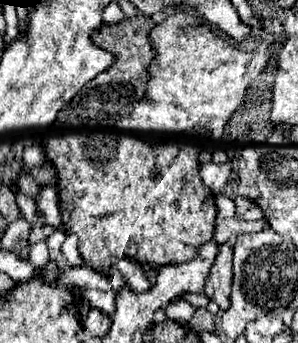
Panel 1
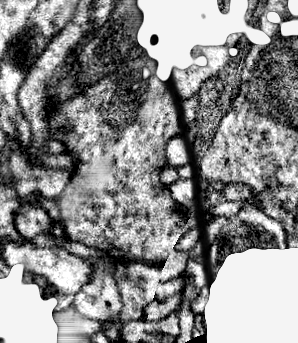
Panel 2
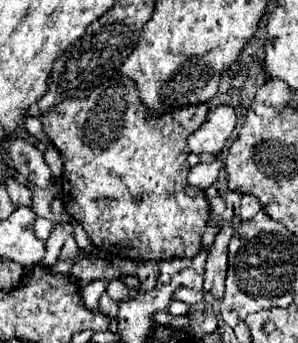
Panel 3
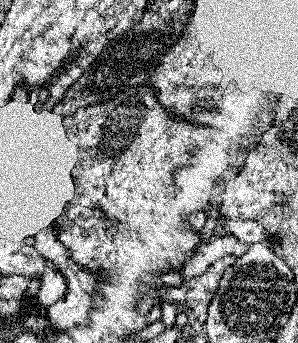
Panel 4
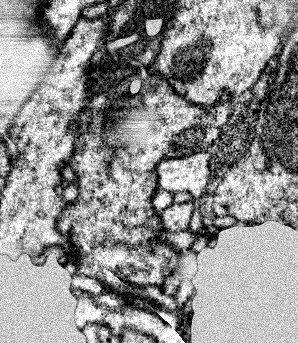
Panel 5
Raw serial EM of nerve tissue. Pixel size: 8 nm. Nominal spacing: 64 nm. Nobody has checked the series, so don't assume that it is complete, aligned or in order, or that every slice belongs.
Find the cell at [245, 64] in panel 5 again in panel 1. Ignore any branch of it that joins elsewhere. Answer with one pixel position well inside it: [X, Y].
[198, 86]

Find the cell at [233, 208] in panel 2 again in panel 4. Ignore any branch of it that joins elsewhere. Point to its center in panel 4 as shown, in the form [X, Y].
[219, 248]

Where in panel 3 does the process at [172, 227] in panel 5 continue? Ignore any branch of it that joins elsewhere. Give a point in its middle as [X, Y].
[203, 175]

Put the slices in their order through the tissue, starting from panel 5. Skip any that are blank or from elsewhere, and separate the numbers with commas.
5, 2, 4, 3, 1

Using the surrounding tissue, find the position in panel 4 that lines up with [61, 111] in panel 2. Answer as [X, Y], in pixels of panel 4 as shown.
[67, 120]

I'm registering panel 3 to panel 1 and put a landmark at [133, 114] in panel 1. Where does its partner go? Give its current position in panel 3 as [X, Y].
[127, 60]

